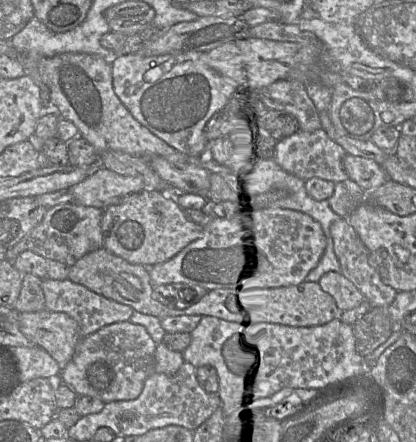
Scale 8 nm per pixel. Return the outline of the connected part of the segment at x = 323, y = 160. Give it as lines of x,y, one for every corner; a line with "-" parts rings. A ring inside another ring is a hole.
322,128
313,132
298,130
290,137
278,142
272,164
304,182
315,177
336,184
349,179
343,167
343,159
346,155
344,148
333,141

